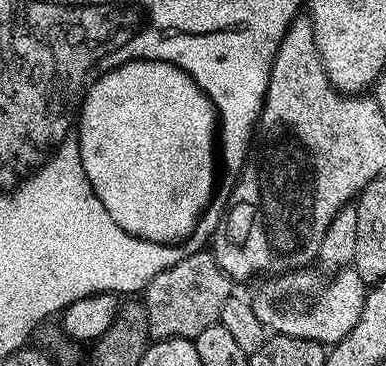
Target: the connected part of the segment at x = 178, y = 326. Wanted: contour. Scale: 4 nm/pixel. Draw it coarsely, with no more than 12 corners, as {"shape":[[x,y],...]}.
{"shape":[[195,251],[147,282],[155,339],[195,340],[232,298],[214,254]]}

